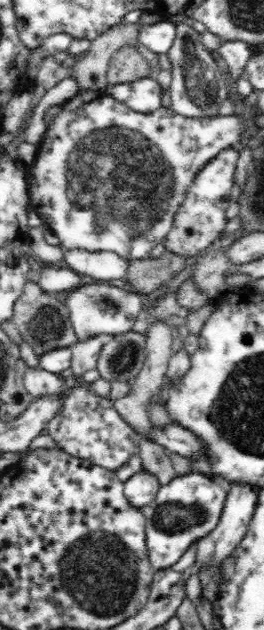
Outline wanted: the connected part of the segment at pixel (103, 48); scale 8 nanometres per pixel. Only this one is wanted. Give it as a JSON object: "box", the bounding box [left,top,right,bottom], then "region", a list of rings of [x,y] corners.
{"box":[69,23,141,92],"region":[[[135,23],[111,27],[99,38],[91,40],[91,47],[85,57],[77,62],[69,62],[71,75],[79,84],[79,92],[97,90],[104,92],[107,81],[107,70],[112,56],[124,46],[138,44],[141,26]]]}

